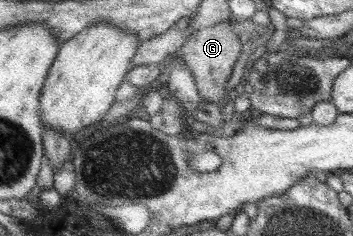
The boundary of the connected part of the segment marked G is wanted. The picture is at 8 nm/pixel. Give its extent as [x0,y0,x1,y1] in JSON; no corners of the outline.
[173,19,241,103]

